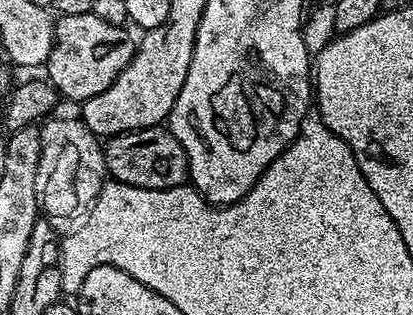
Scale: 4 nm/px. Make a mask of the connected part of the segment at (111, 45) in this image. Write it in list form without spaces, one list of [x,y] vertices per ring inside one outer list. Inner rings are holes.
[[[61,16],[54,23],[54,47],[44,67],[45,77],[63,99],[71,98],[75,104],[100,96],[114,83],[116,76],[128,68],[138,51],[139,39],[126,31],[125,25],[108,24],[100,16]]]

